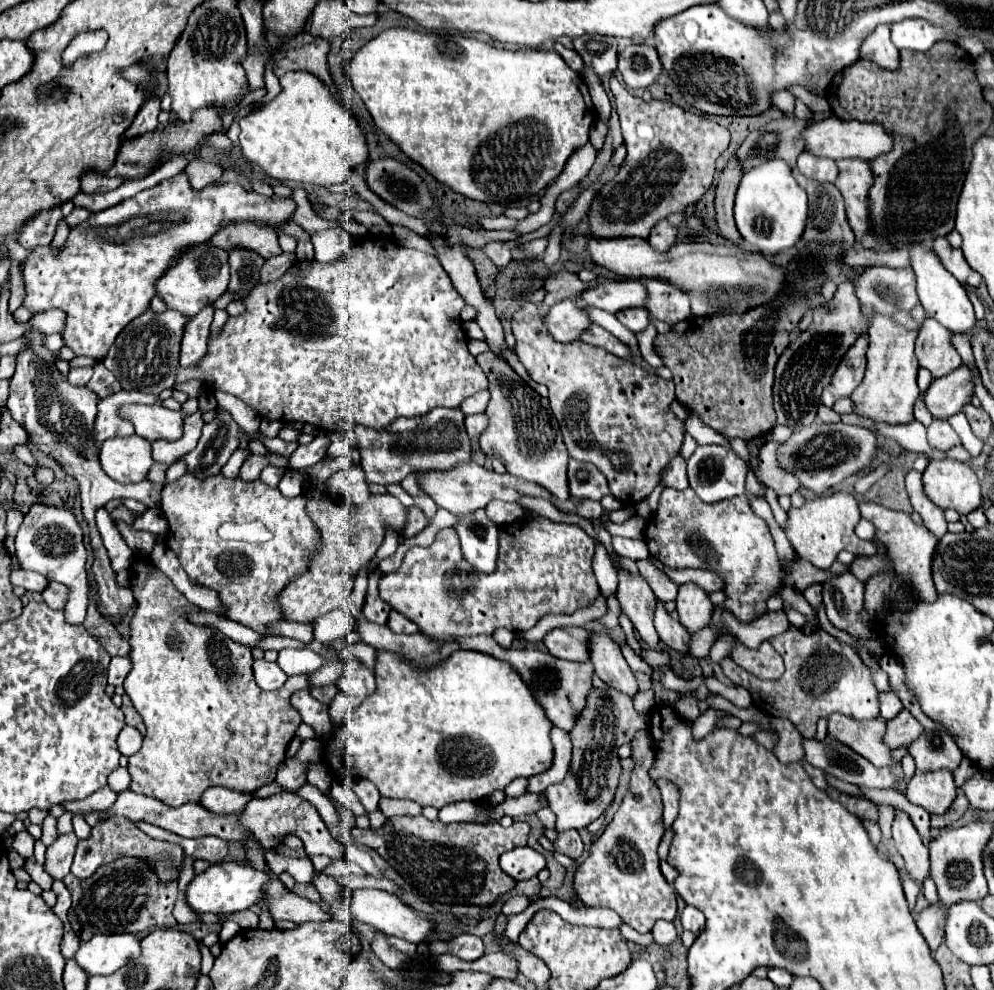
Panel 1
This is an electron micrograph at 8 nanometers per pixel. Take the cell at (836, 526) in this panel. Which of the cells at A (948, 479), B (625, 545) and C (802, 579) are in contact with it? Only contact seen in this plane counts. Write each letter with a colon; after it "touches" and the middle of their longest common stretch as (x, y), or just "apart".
A: apart
B: apart
C: touches (815, 565)

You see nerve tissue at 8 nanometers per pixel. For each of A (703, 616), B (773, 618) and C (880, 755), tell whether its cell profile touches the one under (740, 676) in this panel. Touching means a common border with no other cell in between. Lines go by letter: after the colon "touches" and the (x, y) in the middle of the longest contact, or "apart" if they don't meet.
A: apart
B: touches (780, 633)
C: touches (853, 717)

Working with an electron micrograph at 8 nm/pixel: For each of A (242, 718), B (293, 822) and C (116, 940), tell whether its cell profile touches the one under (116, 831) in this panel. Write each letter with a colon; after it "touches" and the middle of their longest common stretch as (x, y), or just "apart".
A: apart
B: touches (124, 816)
C: apart

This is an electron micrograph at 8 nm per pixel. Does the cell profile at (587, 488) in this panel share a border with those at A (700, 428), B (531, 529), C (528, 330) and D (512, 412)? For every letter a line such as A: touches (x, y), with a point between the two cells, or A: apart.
A: apart
B: apart
C: touches (595, 467)
D: touches (567, 477)

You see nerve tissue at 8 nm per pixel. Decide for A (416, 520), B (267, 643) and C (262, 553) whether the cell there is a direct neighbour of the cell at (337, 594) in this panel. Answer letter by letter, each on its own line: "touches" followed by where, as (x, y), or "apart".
A: touches (404, 521)
B: apart
C: touches (310, 559)

